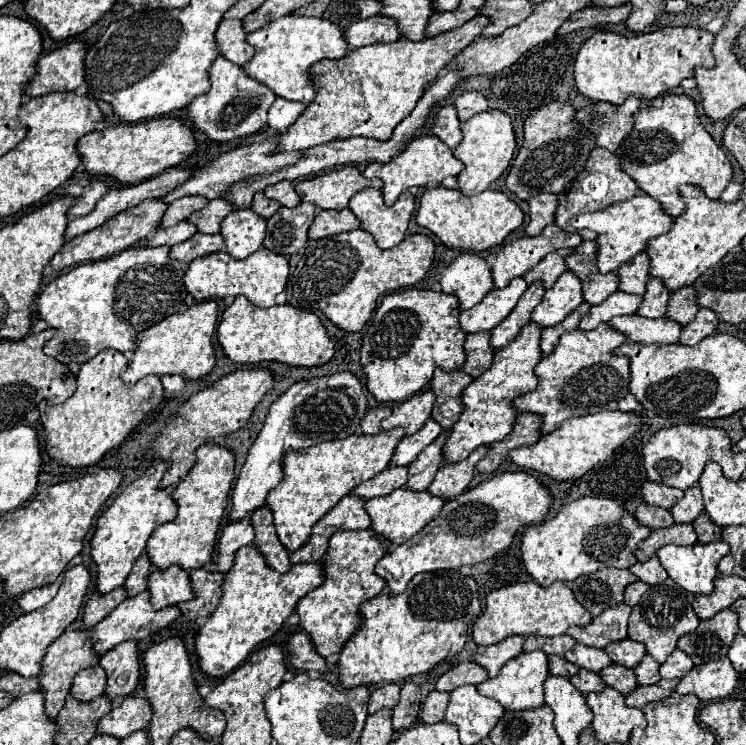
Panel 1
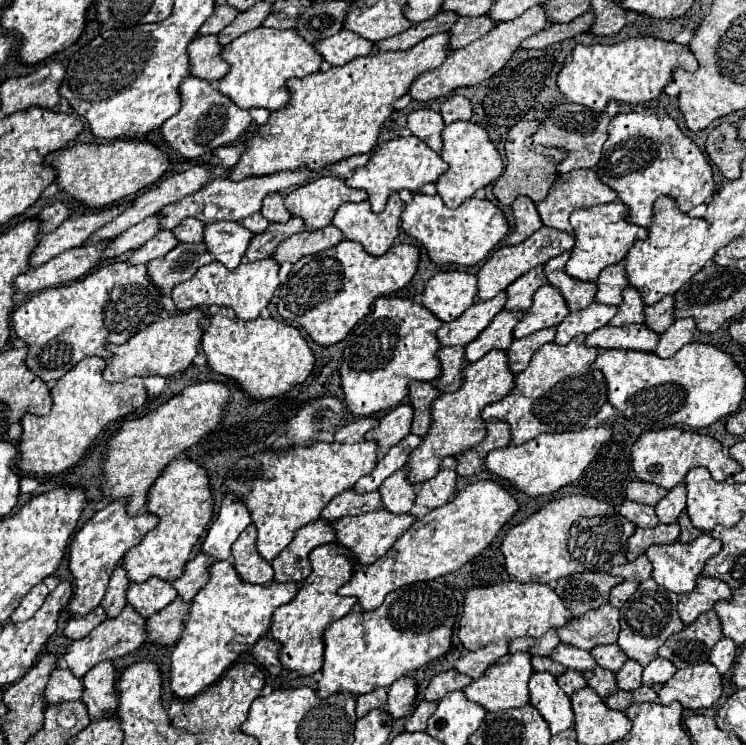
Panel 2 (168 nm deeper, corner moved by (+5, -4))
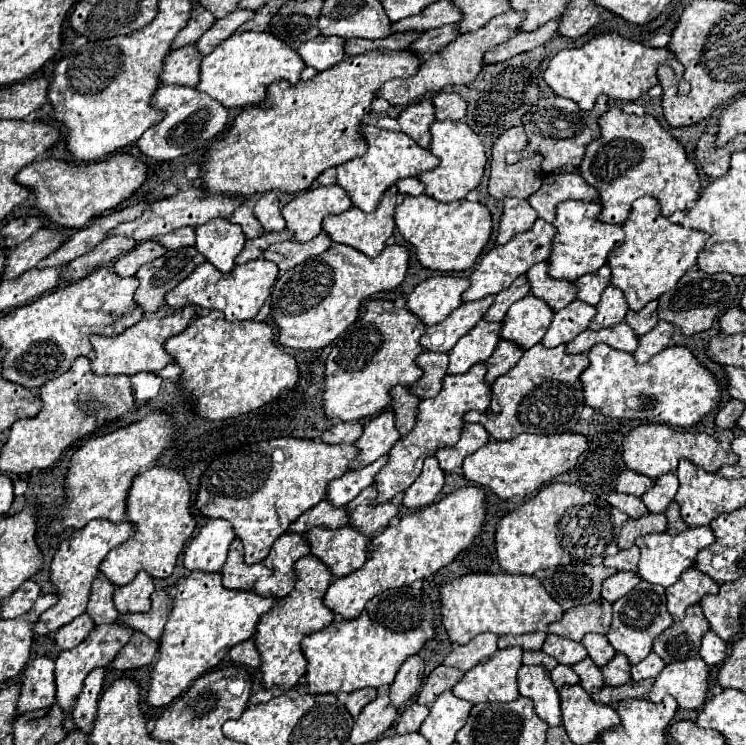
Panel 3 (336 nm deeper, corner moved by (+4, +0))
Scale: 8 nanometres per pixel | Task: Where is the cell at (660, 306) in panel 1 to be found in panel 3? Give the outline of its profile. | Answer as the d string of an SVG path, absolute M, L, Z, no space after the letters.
M610 285L610 287L606 287L596 309L598 309L598 313L590 323L590 329L594 329L594 331L622 323L628 313L628 303L626 303L624 293L620 289L616 289L614 285Z

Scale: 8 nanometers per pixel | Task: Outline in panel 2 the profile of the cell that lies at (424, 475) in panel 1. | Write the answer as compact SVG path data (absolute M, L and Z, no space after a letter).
M399 469L393 473L387 481L381 483L379 487L381 499L383 499L383 509L401 515L409 513L415 501L415 487L407 481L407 469Z

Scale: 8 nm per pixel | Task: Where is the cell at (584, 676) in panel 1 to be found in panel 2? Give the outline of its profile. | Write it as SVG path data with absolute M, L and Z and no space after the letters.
M567 669L563 675L559 675L559 677L557 677L557 685L559 685L567 695L571 695L571 693L587 687L583 673L573 671L573 669Z

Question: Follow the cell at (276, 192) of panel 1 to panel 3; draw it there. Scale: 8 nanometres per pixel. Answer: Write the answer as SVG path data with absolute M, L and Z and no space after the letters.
M268 191L260 197L260 201L254 207L254 215L264 225L266 231L282 231L286 227L282 209L280 209L280 201L274 191Z

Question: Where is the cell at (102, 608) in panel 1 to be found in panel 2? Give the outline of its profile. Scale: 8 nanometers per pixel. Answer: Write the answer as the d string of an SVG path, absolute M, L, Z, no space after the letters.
M97 607L97 609L93 609L91 613L87 613L87 615L83 615L83 617L71 619L71 621L67 623L67 627L63 629L63 635L65 635L67 639L73 639L73 641L83 639L83 637L87 637L87 635L91 633L91 629L95 629L101 621L105 621L105 611L103 611L103 607Z

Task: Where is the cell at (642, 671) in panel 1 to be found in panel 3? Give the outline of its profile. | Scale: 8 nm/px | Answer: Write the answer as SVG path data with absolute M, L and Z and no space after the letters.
M616 653L616 657L602 667L602 675L604 675L604 683L606 685L622 685L622 683L628 683L632 677L630 677L630 661L626 655L620 655Z

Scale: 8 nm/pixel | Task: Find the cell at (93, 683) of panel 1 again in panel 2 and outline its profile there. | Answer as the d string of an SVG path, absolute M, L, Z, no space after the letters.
M55 669L51 673L51 679L45 687L43 699L49 705L55 703L63 703L63 701L75 701L83 695L83 683L81 679L77 679L69 669Z

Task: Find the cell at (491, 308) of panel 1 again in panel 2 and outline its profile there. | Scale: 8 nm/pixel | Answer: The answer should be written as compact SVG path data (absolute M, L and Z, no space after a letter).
M505 291L489 301L477 301L455 321L443 323L435 337L441 345L467 345L479 335L479 331L483 331L483 327L487 327L487 323L491 323L491 319L503 309L503 303Z

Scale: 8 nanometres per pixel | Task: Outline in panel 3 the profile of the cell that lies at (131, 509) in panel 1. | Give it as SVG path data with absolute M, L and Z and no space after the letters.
M96 519L96 521L90 521L82 529L76 529L68 539L64 539L60 543L58 553L54 555L54 561L50 565L50 579L56 585L56 593L60 595L60 601L40 615L40 619L34 627L36 635L54 633L62 625L74 621L78 615L82 615L86 611L86 605L88 605L88 599L92 593L92 581L100 575L102 559L112 549L116 549L118 545L128 541L134 533L136 533L136 527L130 521L116 525L116 523L110 523L108 519Z

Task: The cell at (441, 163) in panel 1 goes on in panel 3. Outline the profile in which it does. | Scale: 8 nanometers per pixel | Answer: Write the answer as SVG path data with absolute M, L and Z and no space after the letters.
M366 127L362 133L368 141L366 155L358 157L358 159L352 159L344 165L338 165L336 167L338 169L338 181L336 183L342 189L348 191L348 195L352 199L352 205L366 211L366 213L372 213L378 207L378 203L382 199L382 193L388 187L392 187L396 181L406 179L406 177L418 177L420 173L440 165L440 159L436 155L432 155L430 149L420 147L406 133L384 131L384 129L378 129L378 127Z

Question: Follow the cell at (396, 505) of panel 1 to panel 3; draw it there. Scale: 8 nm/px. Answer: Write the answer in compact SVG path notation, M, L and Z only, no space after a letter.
M352 525L338 529L312 527L312 531L306 533L306 539L310 539L310 553L320 557L336 577L346 577L360 569L366 563L372 545L372 535L362 535Z

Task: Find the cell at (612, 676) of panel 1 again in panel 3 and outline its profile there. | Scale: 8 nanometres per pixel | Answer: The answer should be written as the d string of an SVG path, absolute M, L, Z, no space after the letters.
M584 659L584 661L576 663L572 669L578 673L580 685L582 685L588 693L598 693L598 691L604 687L602 671L600 671L600 667L598 667L592 659Z

